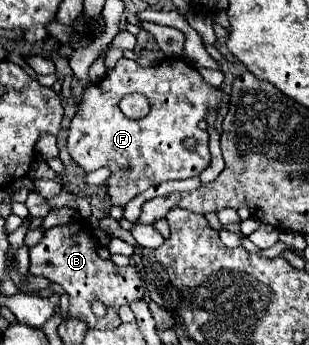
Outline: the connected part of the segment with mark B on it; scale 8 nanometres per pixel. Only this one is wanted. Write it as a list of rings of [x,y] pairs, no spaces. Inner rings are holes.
[[[76,219],[72,223],[56,225],[56,227],[48,229],[44,233],[44,237],[38,241],[38,245],[34,245],[30,249],[30,273],[36,275],[36,277],[44,277],[50,283],[60,285],[66,291],[68,299],[70,299],[68,313],[64,317],[82,319],[88,325],[88,329],[114,329],[114,327],[118,327],[122,323],[120,315],[118,315],[118,309],[122,305],[130,305],[130,303],[134,303],[134,301],[138,301],[138,299],[144,297],[144,289],[142,289],[140,277],[138,277],[134,265],[116,267],[112,261],[100,259],[100,255],[98,255],[98,243],[92,239],[92,229],[88,225],[88,221],[84,221],[84,219]],[[94,301],[100,301],[106,307],[106,315],[104,317],[94,315],[94,311],[92,311],[92,303]]]

